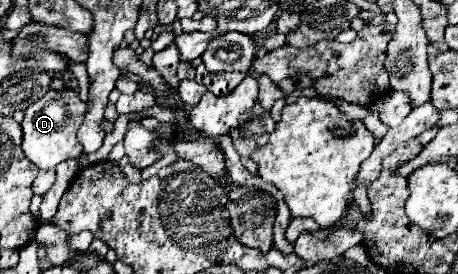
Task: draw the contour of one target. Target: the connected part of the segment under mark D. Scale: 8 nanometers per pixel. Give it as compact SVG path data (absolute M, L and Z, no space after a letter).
M48 91L44 97L40 97L36 103L32 103L22 121L22 151L28 161L32 161L40 169L54 169L60 161L68 157L78 157L82 153L82 145L76 141L76 131L82 123L86 107L84 101L74 91Z

